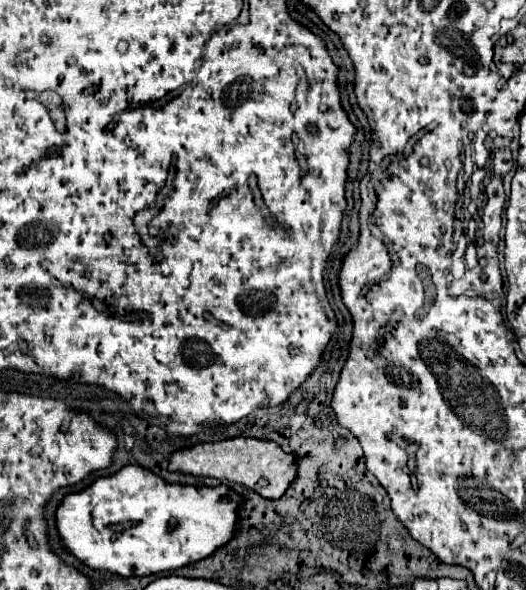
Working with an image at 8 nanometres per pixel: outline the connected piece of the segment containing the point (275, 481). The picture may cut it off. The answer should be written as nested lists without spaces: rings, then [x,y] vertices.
[[[235,437],[227,441],[217,443],[199,443],[191,449],[177,451],[169,461],[171,471],[183,471],[191,475],[203,475],[203,477],[215,477],[221,481],[233,481],[241,483],[253,491],[257,491],[265,499],[279,499],[291,485],[291,481],[297,477],[297,465],[295,465],[295,453],[283,451],[273,441],[261,441],[261,439],[247,439],[247,437]]]

